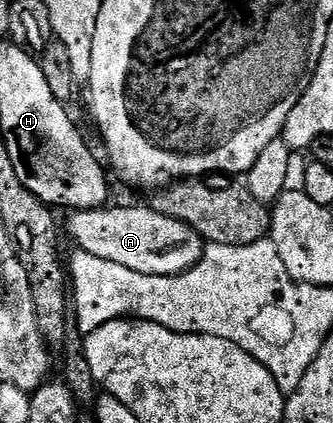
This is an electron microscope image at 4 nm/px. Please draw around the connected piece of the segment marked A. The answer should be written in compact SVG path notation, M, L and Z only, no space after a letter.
M103 207L75 210L68 216L68 233L81 252L144 275L172 275L190 270L202 258L206 243L187 224L150 208Z

